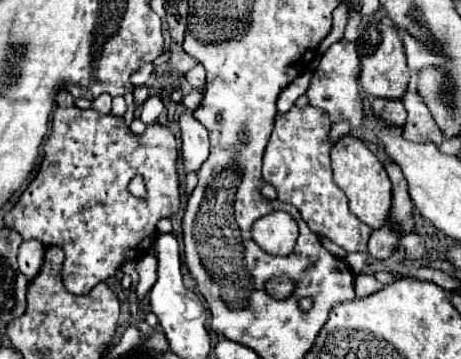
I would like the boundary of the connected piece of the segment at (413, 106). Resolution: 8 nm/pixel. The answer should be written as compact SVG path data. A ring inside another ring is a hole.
M409 89L403 97L403 105L407 109L407 123L403 127L403 135L409 141L419 141L419 143L443 143L443 133L439 131L437 123L433 121L433 117L429 115L429 109L425 107L423 99L419 97L417 91Z

